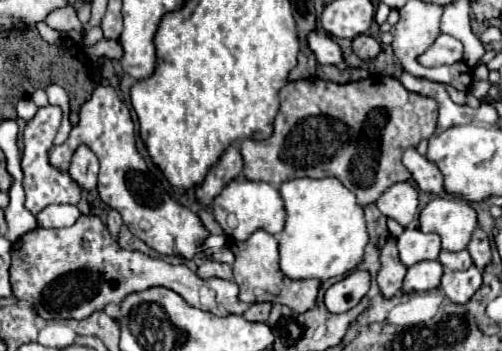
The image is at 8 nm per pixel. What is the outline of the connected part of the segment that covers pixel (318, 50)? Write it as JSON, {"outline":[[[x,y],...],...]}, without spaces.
{"outline":[[[311,30],[307,36],[307,44],[317,58],[317,64],[333,64],[337,68],[345,68],[343,52],[337,42],[323,30]]]}

